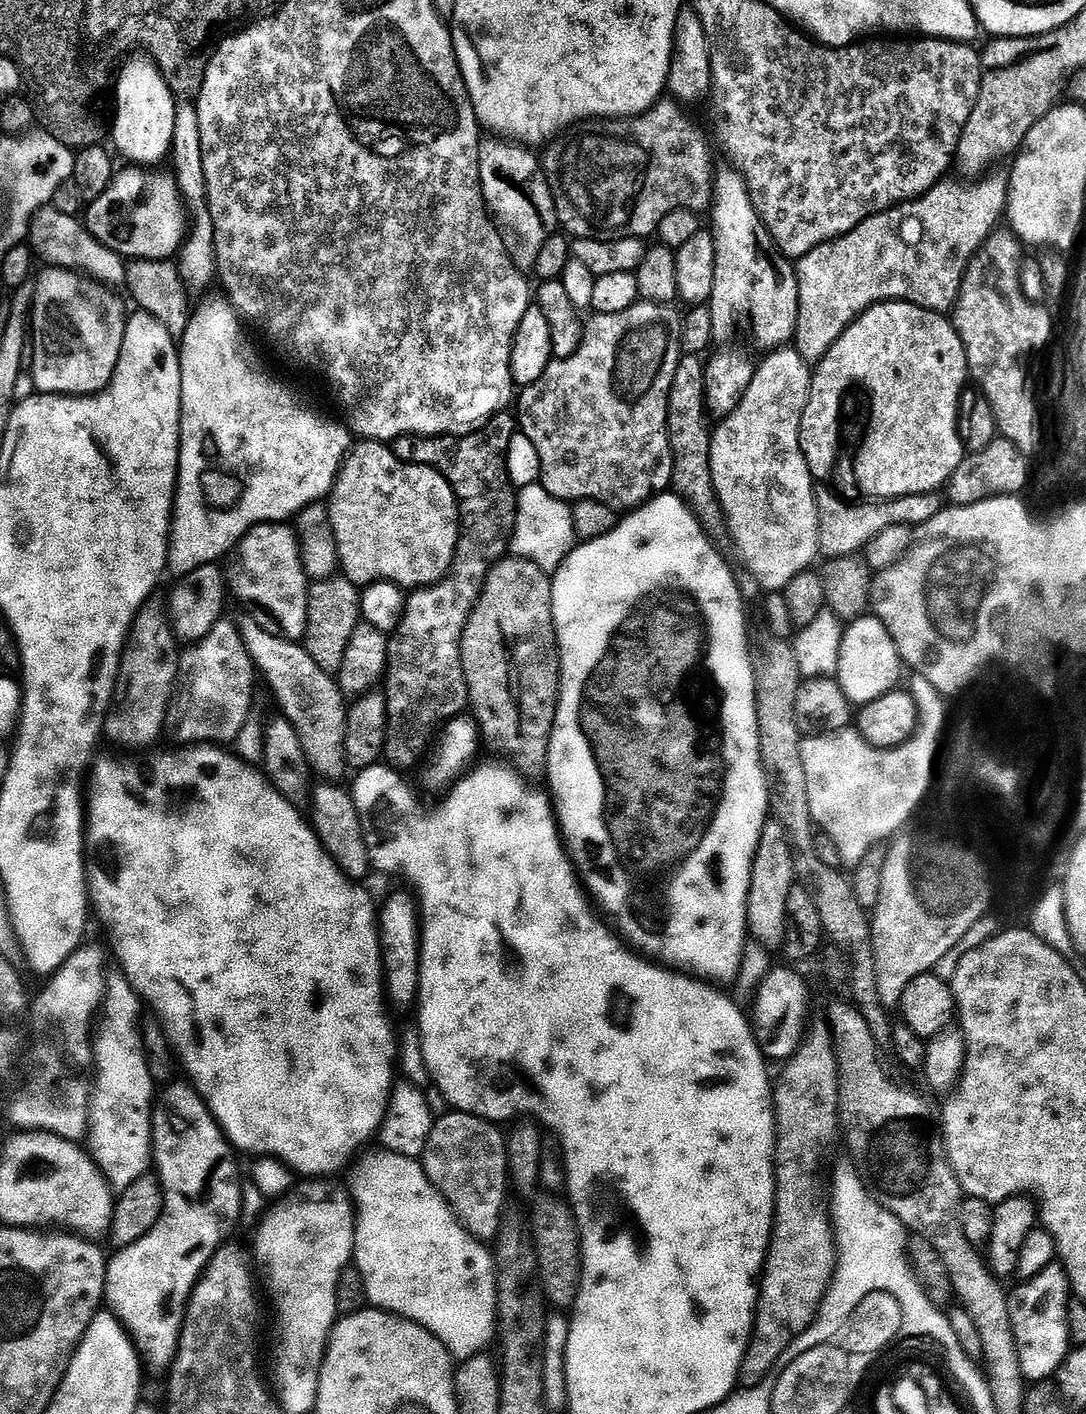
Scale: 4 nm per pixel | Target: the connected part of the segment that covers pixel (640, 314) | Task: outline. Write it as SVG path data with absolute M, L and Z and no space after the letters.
M637 302L631 304L626 310L622 310L622 314L606 314L602 316L602 322L604 317L607 320L614 320L614 324L602 324L600 330L596 330L602 338L596 342L590 338L590 336L582 336L580 345L572 356L566 357L565 360L553 359L552 363L546 366L546 370L542 374L542 378L538 378L538 382L534 382L531 386L525 387L524 392L519 393L518 399L514 404L514 416L518 421L519 431L526 438L530 438L530 442L534 442L534 450L538 450L538 462L540 463L540 478L538 483L546 489L554 498L559 500L567 500L569 502L575 502L578 500L593 500L594 502L602 502L606 506L610 506L618 514L627 514L635 509L641 508L642 505L647 504L654 495L654 489L652 487L656 484L656 471L660 468L660 463L665 463L666 457L669 455L668 451L668 390L672 387L672 373L669 371L666 374L632 374L628 372L626 376L618 378L618 368L616 368L616 362L612 362L614 358L610 356L608 360L608 354L610 352L616 352L616 336L620 338L624 334L624 330L630 330L634 324L640 326L642 322L648 322L648 320L654 320L658 316L658 309L661 305L656 302Z

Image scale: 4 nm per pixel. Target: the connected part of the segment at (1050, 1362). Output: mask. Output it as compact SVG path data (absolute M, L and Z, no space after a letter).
M1054 1262L1032 1280L1023 1281L1022 1287L1007 1293L1010 1326L1016 1340L1018 1362L1023 1379L1028 1382L1048 1382L1068 1356L1068 1314L1070 1287L1068 1276L1059 1263Z

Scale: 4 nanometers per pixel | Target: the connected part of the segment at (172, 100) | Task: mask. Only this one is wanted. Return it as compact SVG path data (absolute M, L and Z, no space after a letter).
M148 54L136 56L124 64L120 77L116 80L116 117L110 120L110 140L116 143L116 148L124 156L129 156L129 161L140 166L152 166L155 160L160 160L169 155L175 128L175 108L177 97L160 72L160 67Z

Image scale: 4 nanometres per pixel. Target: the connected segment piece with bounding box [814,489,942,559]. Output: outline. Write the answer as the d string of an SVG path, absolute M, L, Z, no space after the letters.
M817 489L814 494L814 507L819 551L828 558L848 558L859 549L861 551L882 530L922 526L942 510L942 502L940 504L937 498L933 493L924 493L900 496L894 500L864 502L868 504L848 504L826 490Z

